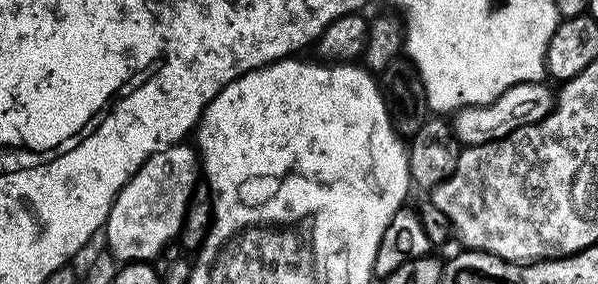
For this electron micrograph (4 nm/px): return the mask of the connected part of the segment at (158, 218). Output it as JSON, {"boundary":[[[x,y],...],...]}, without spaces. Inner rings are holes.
{"boundary":[[[179,143],[155,153],[118,193],[106,218],[105,248],[118,263],[150,263],[179,240],[186,214],[200,185],[200,162],[193,144]]]}

